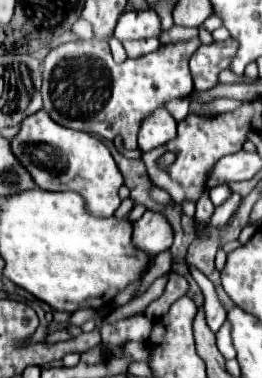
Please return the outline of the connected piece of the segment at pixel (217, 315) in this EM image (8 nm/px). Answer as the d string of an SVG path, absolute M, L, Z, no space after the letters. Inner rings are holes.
M190 265L190 273L198 281L202 293L204 293L204 311L206 311L208 327L216 333L222 327L222 323L226 321L226 309L218 301L218 295L216 295L216 289L214 289L212 281L204 273L200 273L196 267L192 267L192 265Z

